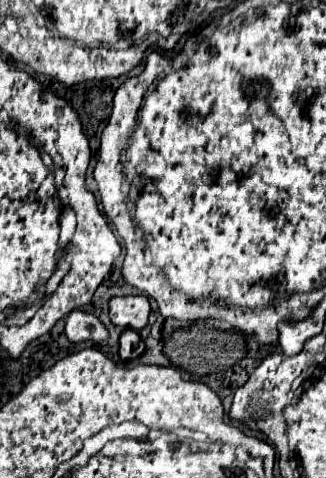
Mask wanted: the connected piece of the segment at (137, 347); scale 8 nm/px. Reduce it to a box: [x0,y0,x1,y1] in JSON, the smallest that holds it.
[119,331,145,359]

